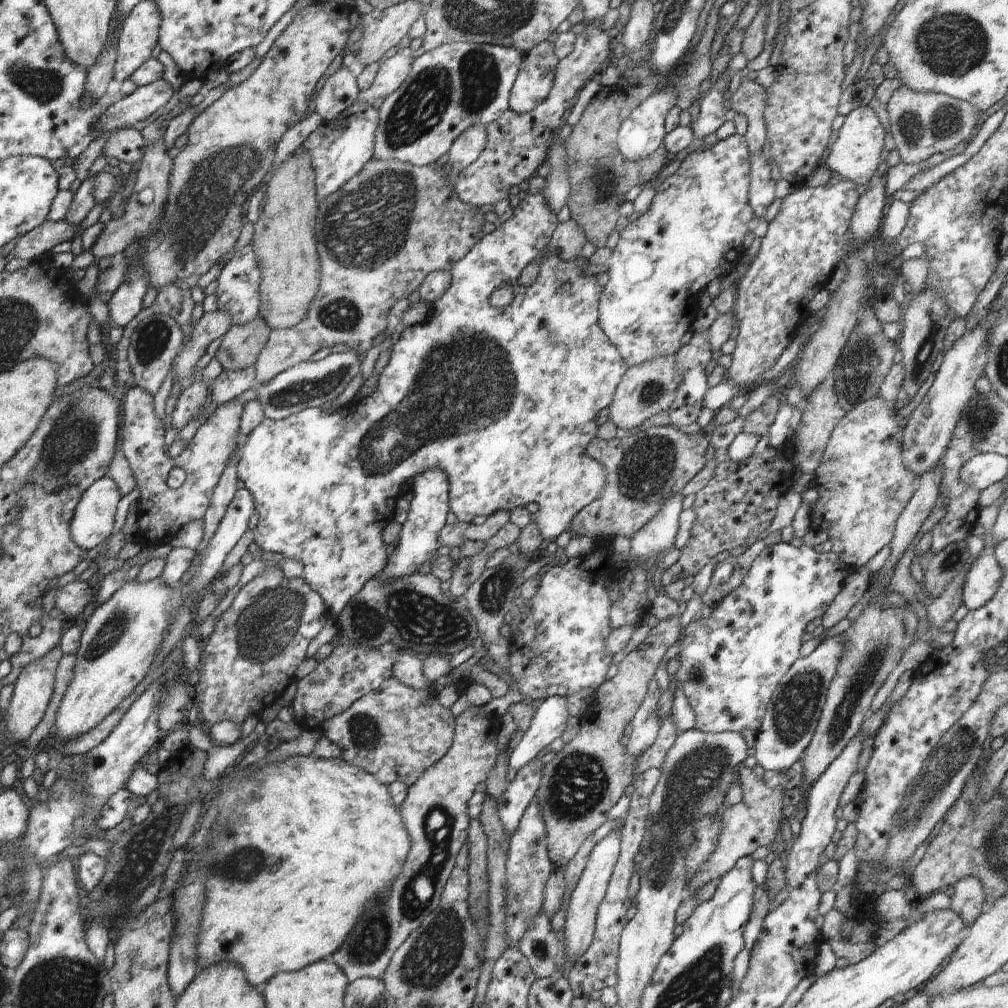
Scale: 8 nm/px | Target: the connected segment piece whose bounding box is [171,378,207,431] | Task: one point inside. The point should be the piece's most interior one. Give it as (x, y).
(191, 401)

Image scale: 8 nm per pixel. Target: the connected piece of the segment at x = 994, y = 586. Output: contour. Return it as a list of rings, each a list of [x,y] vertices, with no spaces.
[[[992,552],[976,556],[964,581],[963,604],[976,610],[990,602],[1001,585],[1003,571]]]

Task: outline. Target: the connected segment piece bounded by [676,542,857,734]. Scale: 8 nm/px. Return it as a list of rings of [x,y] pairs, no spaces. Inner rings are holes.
[[[776,543],[774,545],[764,547],[764,550],[756,557],[756,560],[752,562],[742,584],[736,590],[733,590],[728,596],[725,596],[717,605],[712,607],[713,612],[709,618],[703,618],[702,620],[693,620],[688,627],[683,629],[680,640],[682,640],[682,650],[680,650],[680,667],[676,673],[678,680],[680,680],[680,688],[684,690],[686,698],[695,712],[696,716],[696,729],[700,729],[702,732],[721,733],[724,731],[730,731],[740,734],[742,730],[759,730],[763,716],[766,712],[768,703],[771,702],[772,693],[776,690],[777,684],[780,684],[780,679],[788,672],[788,669],[800,658],[798,655],[800,652],[800,646],[802,646],[802,634],[810,622],[821,617],[829,604],[838,596],[838,593],[843,587],[843,582],[846,577],[849,577],[852,573],[856,572],[857,567],[849,566],[849,564],[843,563],[838,555],[834,551],[828,551],[824,553],[818,553],[802,545],[801,548],[794,547],[790,543]]]

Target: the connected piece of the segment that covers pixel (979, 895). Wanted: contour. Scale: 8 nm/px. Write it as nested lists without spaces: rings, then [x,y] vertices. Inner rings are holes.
[[[968,877],[953,887],[950,908],[963,920],[965,927],[970,926],[985,909],[985,890],[981,880]]]

